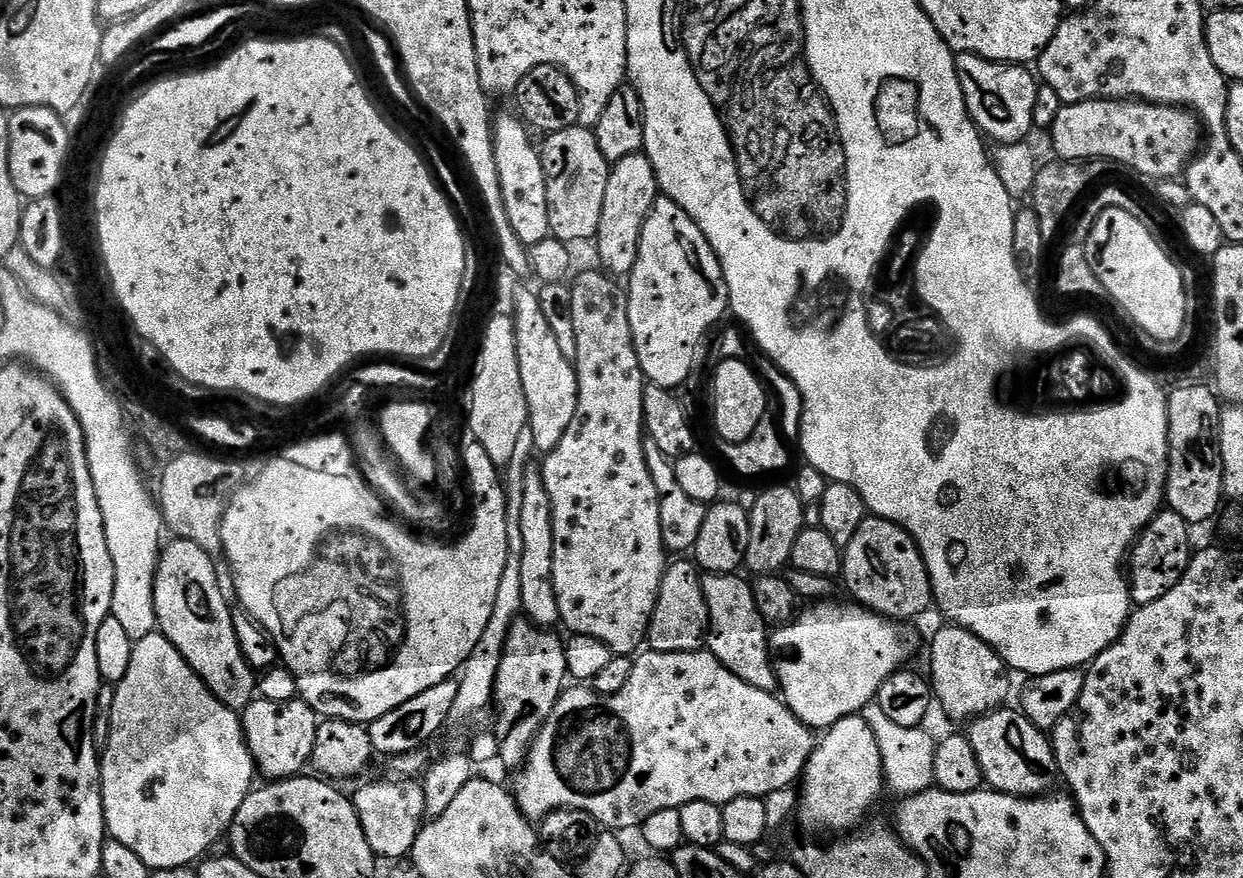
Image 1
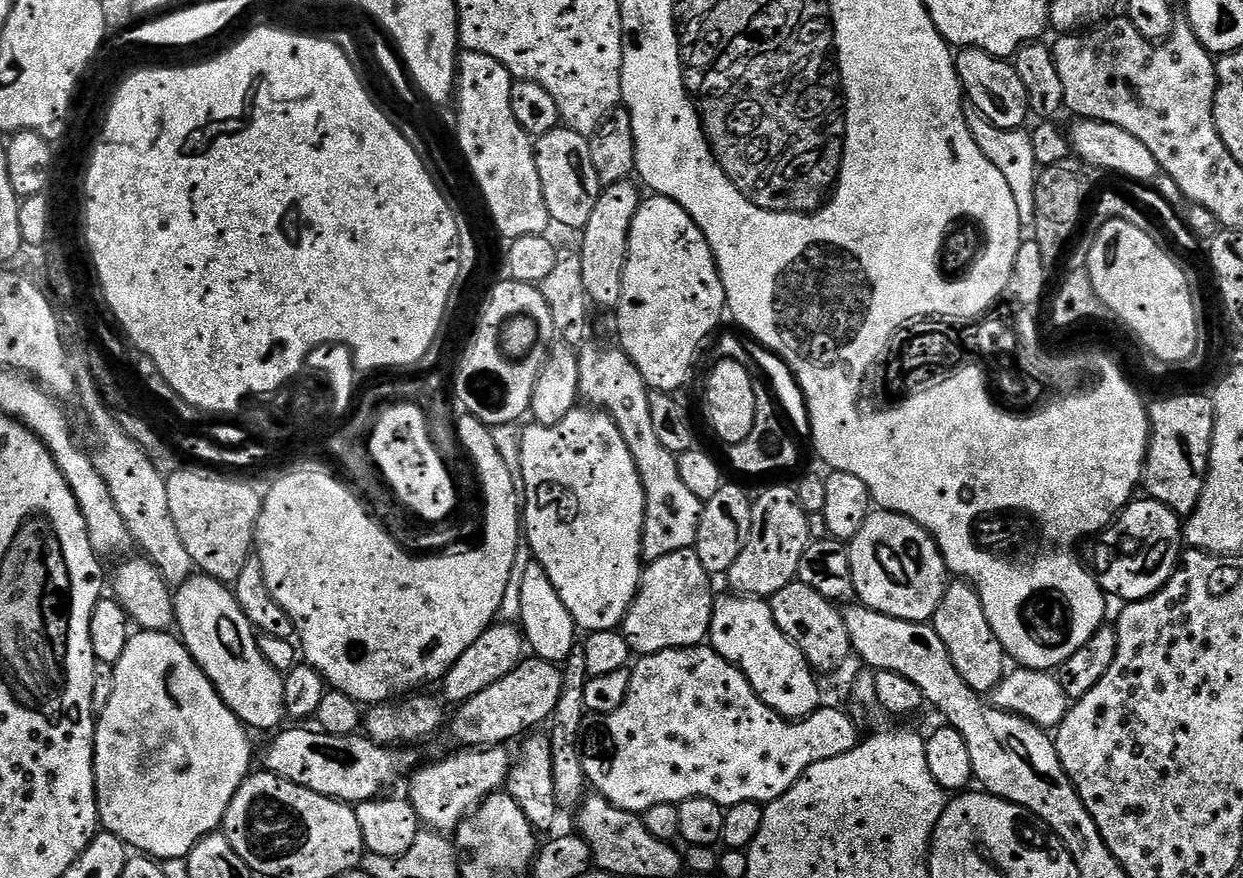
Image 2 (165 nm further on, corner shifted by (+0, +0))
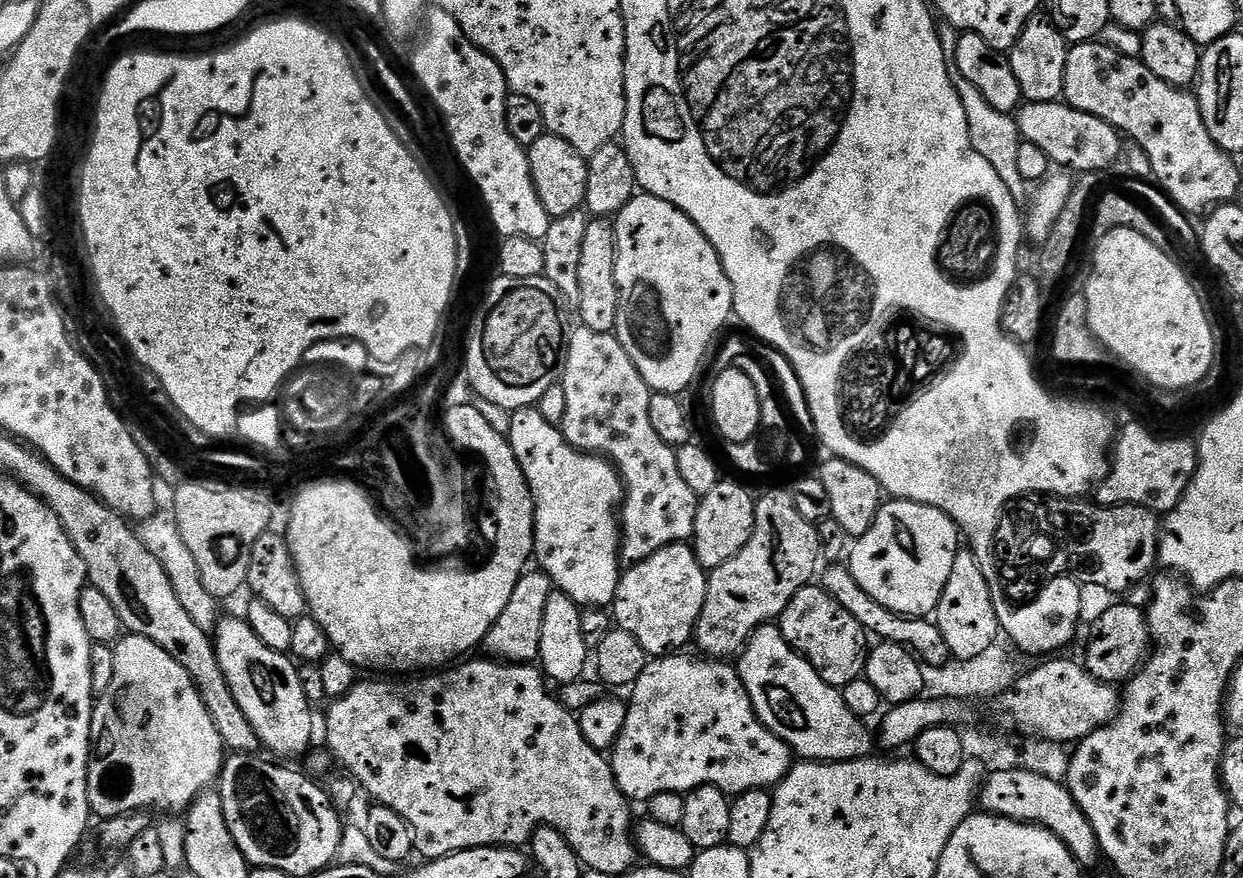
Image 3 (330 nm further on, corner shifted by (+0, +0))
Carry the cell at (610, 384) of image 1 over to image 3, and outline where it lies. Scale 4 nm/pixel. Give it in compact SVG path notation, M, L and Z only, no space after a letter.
M539 407L519 408L511 413L510 446L522 474L530 486L534 502L534 560L539 571L545 572L559 591L584 608L607 609L616 596L622 575L620 559L620 522L618 509L624 499L624 481L611 460L590 452L579 452L566 442L557 425L542 418Z

